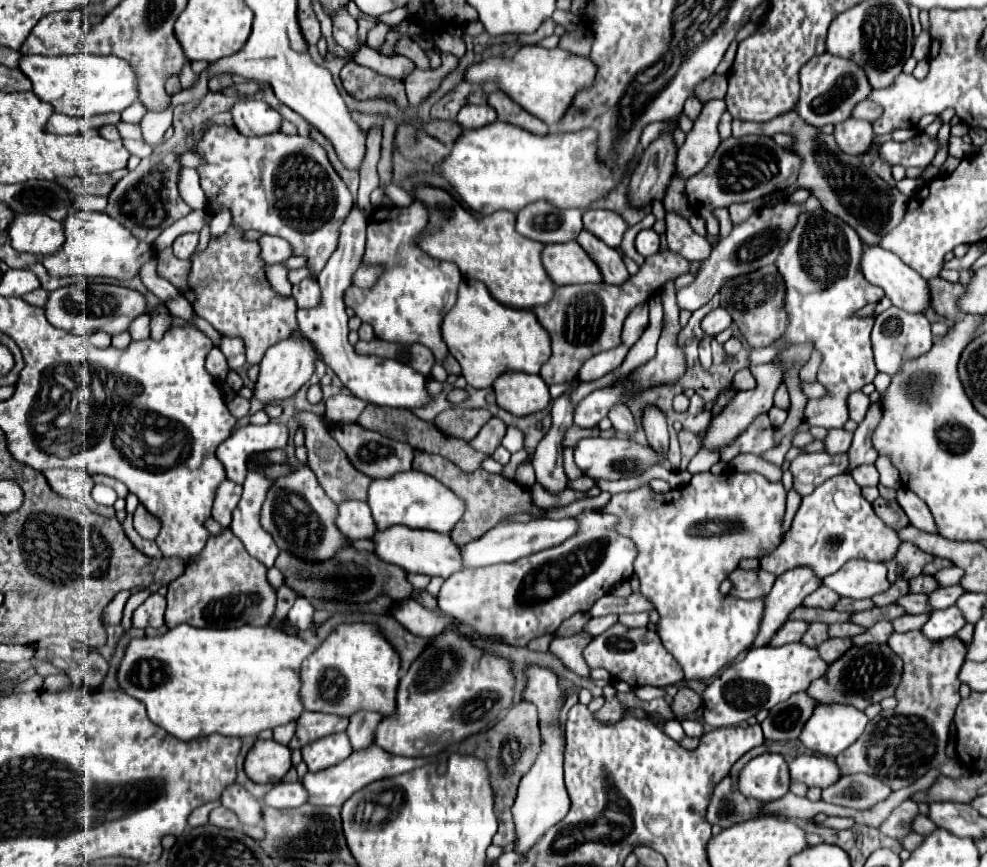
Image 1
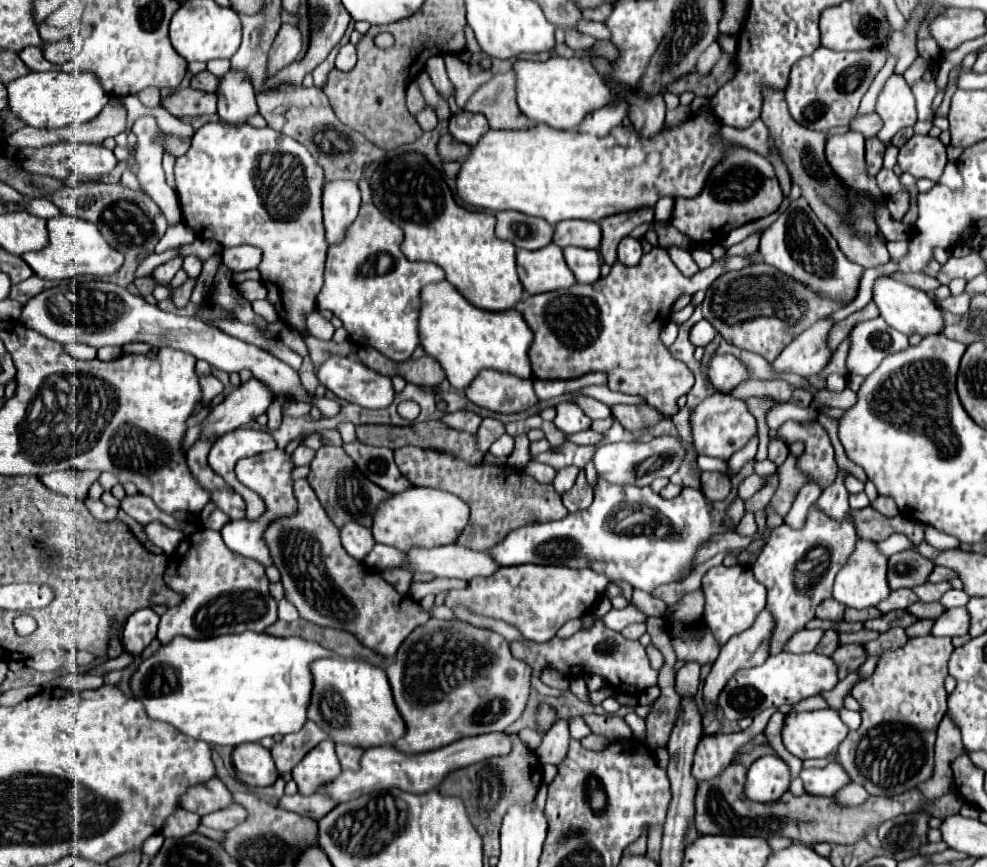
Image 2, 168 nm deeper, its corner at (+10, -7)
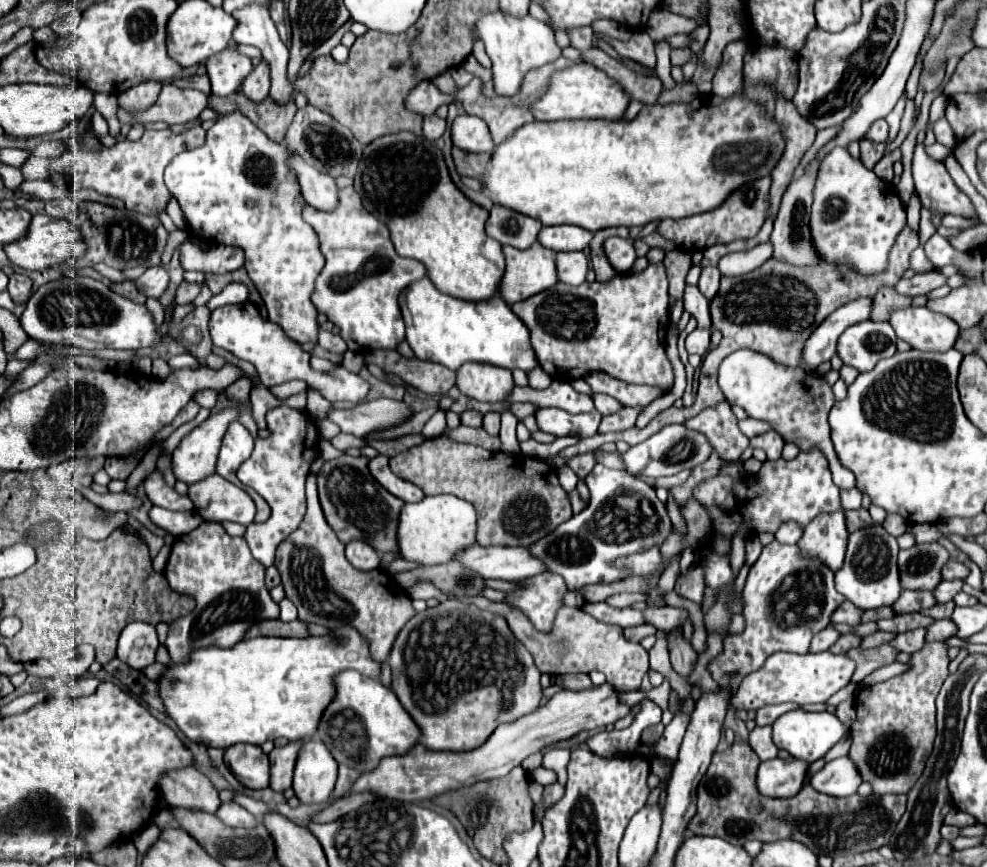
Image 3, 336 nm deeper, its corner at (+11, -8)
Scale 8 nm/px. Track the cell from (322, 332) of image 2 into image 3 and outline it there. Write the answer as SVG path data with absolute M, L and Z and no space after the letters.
M319 331L319 345L321 345L325 351L339 353L339 355L343 355L343 353L347 351L345 341L343 341L339 335L331 335L329 331Z

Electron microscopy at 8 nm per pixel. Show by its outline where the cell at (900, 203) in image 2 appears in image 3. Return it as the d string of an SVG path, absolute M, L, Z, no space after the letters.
M905 227L901 237L897 237L897 243L891 249L891 261L889 269L877 277L857 277L855 273L849 273L849 269L835 269L833 265L787 265L777 259L769 259L765 265L757 267L751 273L739 275L739 277L721 277L721 289L717 297L711 301L711 319L713 329L719 329L723 333L721 343L708 351L701 365L701 377L699 377L699 393L695 397L695 403L691 407L669 407L661 411L647 427L643 429L627 429L613 435L593 435L589 439L579 439L577 445L563 449L557 457L551 459L551 463L559 469L565 465L565 461L579 453L591 453L599 449L605 443L617 443L627 441L629 445L637 445L645 439L649 439L653 433L657 433L661 427L669 423L685 423L687 419L699 415L703 409L715 407L721 401L725 401L723 391L717 383L717 371L721 361L739 349L751 349L757 353L763 353L771 357L777 363L797 367L801 365L803 345L809 339L809 335L841 305L857 299L857 297L873 297L881 287L893 287L903 273L909 269L909 257L911 251L919 247L919 237Z

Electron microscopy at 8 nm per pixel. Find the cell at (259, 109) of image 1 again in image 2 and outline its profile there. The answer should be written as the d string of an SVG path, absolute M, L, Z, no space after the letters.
M228 72L220 78L218 86L218 116L228 126L244 126L258 114L252 84L242 72Z

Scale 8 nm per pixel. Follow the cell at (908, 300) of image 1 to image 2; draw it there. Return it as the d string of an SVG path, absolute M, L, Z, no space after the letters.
M880 276L874 280L874 286L872 286L872 300L876 302L878 310L880 310L880 316L886 320L888 326L904 332L904 334L922 334L922 336L928 336L928 334L938 334L942 330L942 314L940 310L934 306L932 298L918 290L918 288L912 288L892 276Z

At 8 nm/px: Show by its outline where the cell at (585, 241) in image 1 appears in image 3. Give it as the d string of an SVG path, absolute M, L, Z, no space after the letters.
M581 251L557 253L555 255L555 267L557 267L557 277L561 283L581 285L585 281L585 275L587 275L589 261Z

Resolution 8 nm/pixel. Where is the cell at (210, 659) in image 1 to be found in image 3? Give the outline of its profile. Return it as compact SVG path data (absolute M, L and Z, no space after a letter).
M343 625L341 629L333 629L331 635L321 635L321 637L305 637L305 639L283 639L283 637L255 637L255 639L247 639L247 641L239 641L237 645L229 647L229 649L219 649L219 647L209 647L209 649L197 649L193 651L191 655L191 661L189 663L183 663L183 665L177 665L177 663L171 663L169 665L169 671L159 679L159 695L165 703L165 711L167 715L177 723L177 727L181 729L181 733L189 739L189 741L197 741L197 743L203 743L207 747L231 747L235 743L251 743L251 745L261 745L265 743L267 739L277 739L277 737L285 737L289 741L303 741L303 739L309 739L313 737L313 733L317 731L317 725L321 721L321 715L323 711L327 709L329 701L333 701L333 693L335 693L335 675L341 673L341 671L347 671L347 669L355 669L367 677L375 677L379 679L381 675L381 663L377 663L375 659L371 659L369 655L369 643L367 639L357 631L353 629L351 625Z

